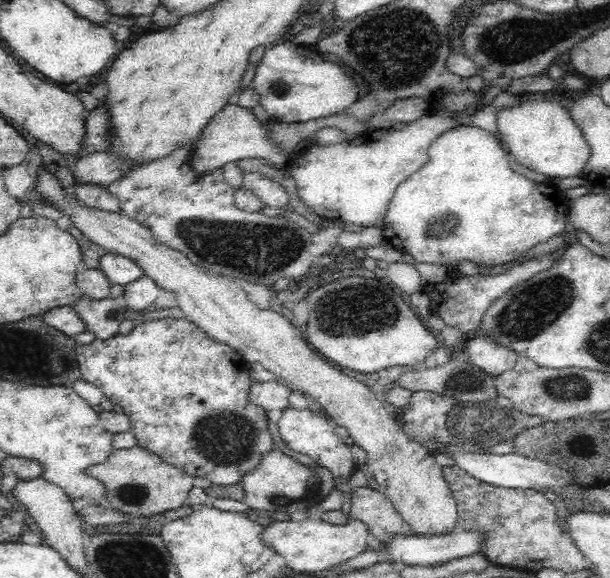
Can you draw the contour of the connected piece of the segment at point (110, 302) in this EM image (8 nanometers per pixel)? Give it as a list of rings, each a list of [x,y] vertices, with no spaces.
[[[81,295],[73,308],[85,324],[85,330],[93,332],[97,339],[114,337],[122,322],[126,320],[126,303],[123,297],[95,300]]]

